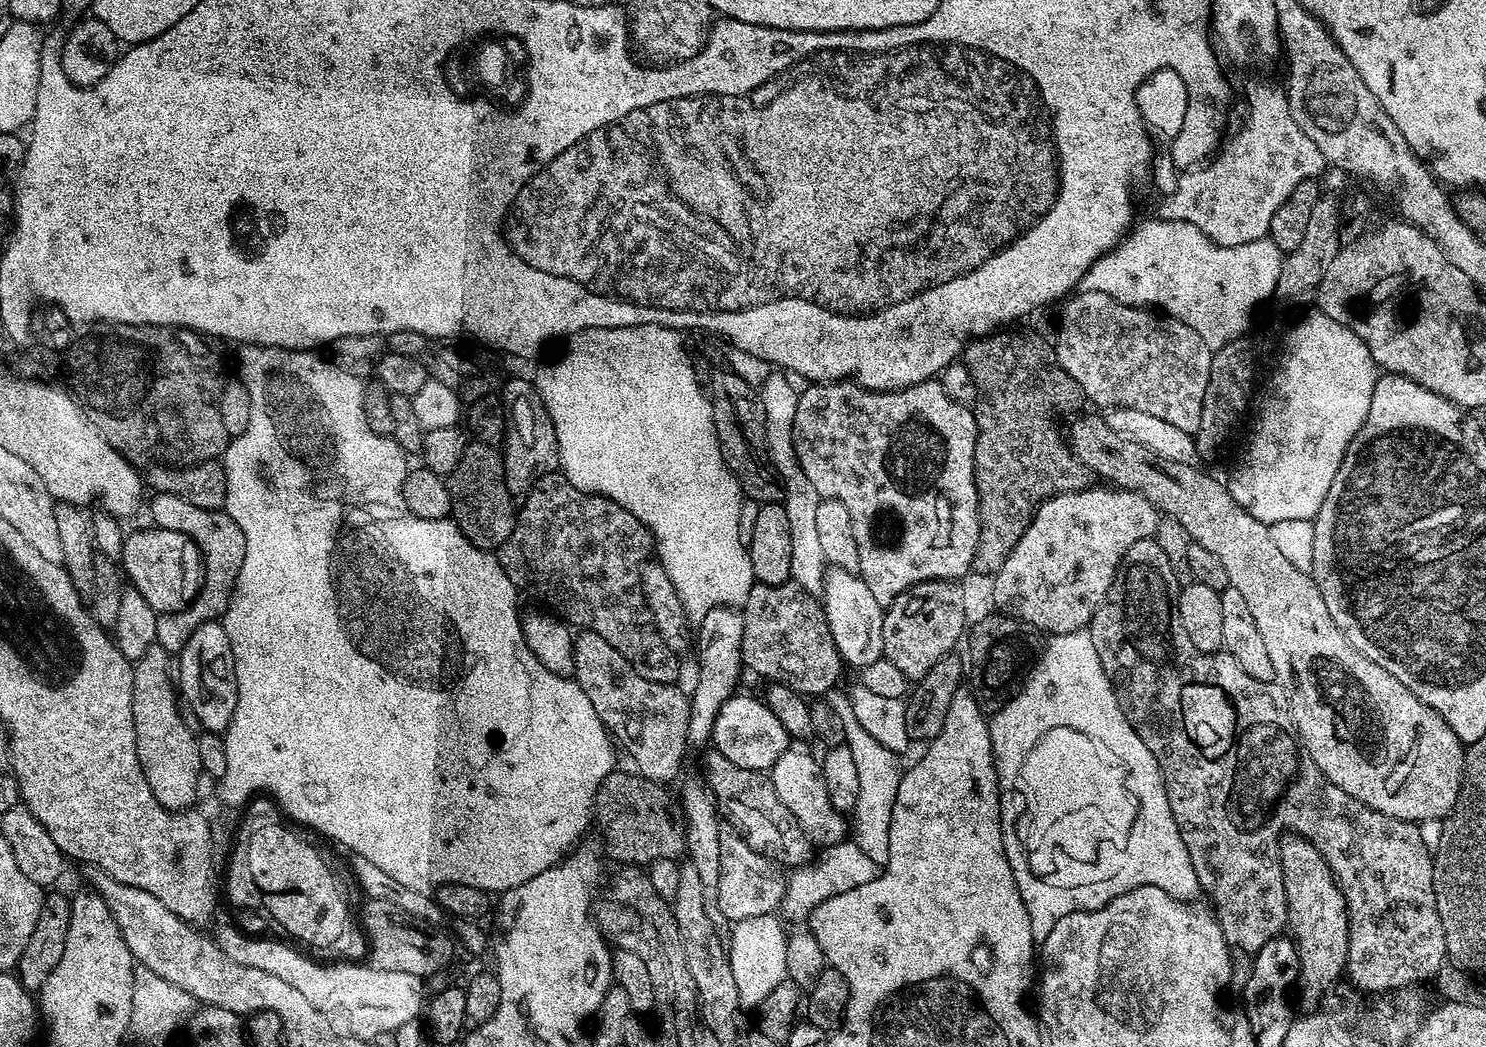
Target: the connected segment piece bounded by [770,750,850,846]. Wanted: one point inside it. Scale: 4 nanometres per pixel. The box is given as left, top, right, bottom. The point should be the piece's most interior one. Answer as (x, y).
(798, 779)

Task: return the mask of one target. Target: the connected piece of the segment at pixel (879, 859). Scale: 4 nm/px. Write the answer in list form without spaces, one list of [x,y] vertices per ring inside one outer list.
[[[837,686],[825,692],[824,699],[838,712],[844,724],[845,743],[849,745],[858,769],[858,798],[852,811],[852,841],[879,866],[889,862],[889,826],[893,816],[893,806],[900,786],[902,767],[897,753],[885,744],[859,721],[856,708],[852,705],[851,695],[847,689]]]

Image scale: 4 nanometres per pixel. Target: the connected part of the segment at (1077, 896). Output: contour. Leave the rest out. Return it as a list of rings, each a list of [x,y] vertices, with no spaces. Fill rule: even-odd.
[[[1077,630],[1074,632],[1062,632],[1053,635],[1051,639],[1047,641],[1046,647],[1040,657],[1040,663],[1033,668],[1032,674],[1028,677],[1028,681],[1024,683],[1023,688],[1021,688],[1020,691],[997,712],[1000,713],[998,713],[996,717],[991,717],[988,725],[988,733],[992,739],[992,757],[996,759],[996,776],[1000,779],[1000,825],[1004,831],[1004,853],[1010,862],[1010,870],[1014,874],[1014,882],[1022,894],[1022,902],[1026,906],[1026,914],[1030,918],[1030,930],[1032,931],[1033,941],[1043,942],[1050,934],[1050,930],[1054,930],[1056,921],[1062,919],[1063,916],[1068,916],[1072,912],[1093,912],[1096,908],[1103,908],[1104,905],[1109,904],[1114,898],[1118,898],[1122,894],[1126,894],[1130,890],[1141,888],[1142,886],[1158,886],[1162,890],[1166,890],[1166,894],[1170,894],[1175,900],[1183,900],[1185,902],[1195,901],[1195,896],[1201,895],[1202,889],[1200,887],[1200,882],[1196,877],[1192,859],[1186,850],[1186,846],[1182,842],[1180,827],[1174,822],[1174,814],[1170,810],[1170,802],[1168,801],[1168,795],[1164,789],[1164,779],[1148,778],[1148,755],[1150,755],[1150,750],[1146,750],[1146,742],[1142,742],[1142,738],[1138,738],[1138,734],[1130,726],[1128,719],[1124,717],[1124,711],[1120,709],[1120,704],[1116,701],[1112,683],[1108,681],[1108,675],[1102,670],[1102,662],[1094,650],[1094,642],[1087,631]]]

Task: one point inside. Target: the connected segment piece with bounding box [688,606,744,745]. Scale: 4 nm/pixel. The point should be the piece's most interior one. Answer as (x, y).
(715, 684)

